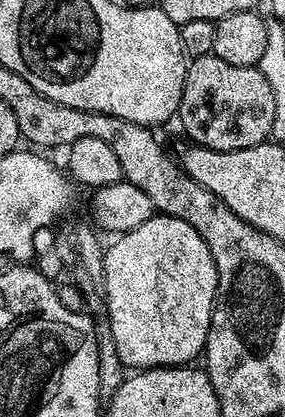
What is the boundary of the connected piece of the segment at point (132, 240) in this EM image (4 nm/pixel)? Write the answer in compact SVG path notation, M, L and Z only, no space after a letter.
M157 213L152 218L146 220L144 224L139 224L138 228L132 231L121 233L117 237L113 246L109 245L104 252L104 279L106 280L106 324L112 333L114 340L114 348L118 352L118 360L122 360L125 368L131 368L133 371L151 370L157 366L182 366L192 364L192 362L201 357L204 353L204 345L208 339L208 329L210 328L210 320L212 319L212 306L216 303L216 285L218 284L218 272L214 264L214 256L210 252L210 248L206 244L206 240L202 240L202 236L198 236L198 232L194 232L194 228L190 228L190 224L186 224L186 220L178 220L171 218L169 214Z

